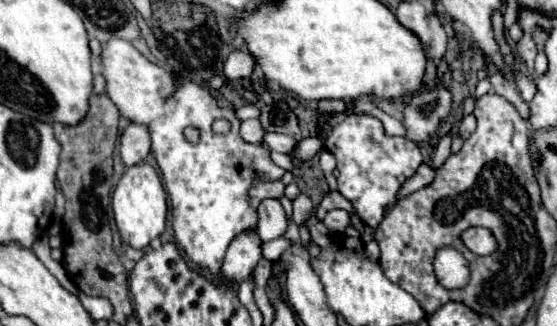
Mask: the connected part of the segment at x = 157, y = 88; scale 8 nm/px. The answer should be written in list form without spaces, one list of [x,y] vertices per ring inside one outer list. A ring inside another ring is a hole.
[[[112,37],[102,51],[102,75],[108,85],[108,97],[118,107],[120,115],[132,123],[140,123],[148,129],[152,139],[152,153],[156,157],[156,163],[160,167],[164,187],[170,197],[170,211],[172,211],[172,229],[178,247],[186,253],[186,257],[196,263],[200,269],[204,269],[210,275],[218,275],[220,267],[224,263],[224,253],[230,241],[244,231],[256,231],[256,217],[258,211],[250,205],[248,191],[252,189],[254,181],[280,181],[284,177],[284,169],[278,167],[270,159],[270,149],[264,143],[246,143],[240,137],[240,119],[234,115],[234,109],[222,109],[218,105],[218,99],[204,89],[202,85],[188,81],[178,83],[172,71],[164,69],[162,65],[156,65],[148,61],[132,43],[120,41],[118,37]],[[216,119],[228,119],[232,123],[232,129],[228,135],[216,135],[212,131],[212,123]],[[186,127],[198,127],[200,129],[200,143],[192,145],[184,139]]]

